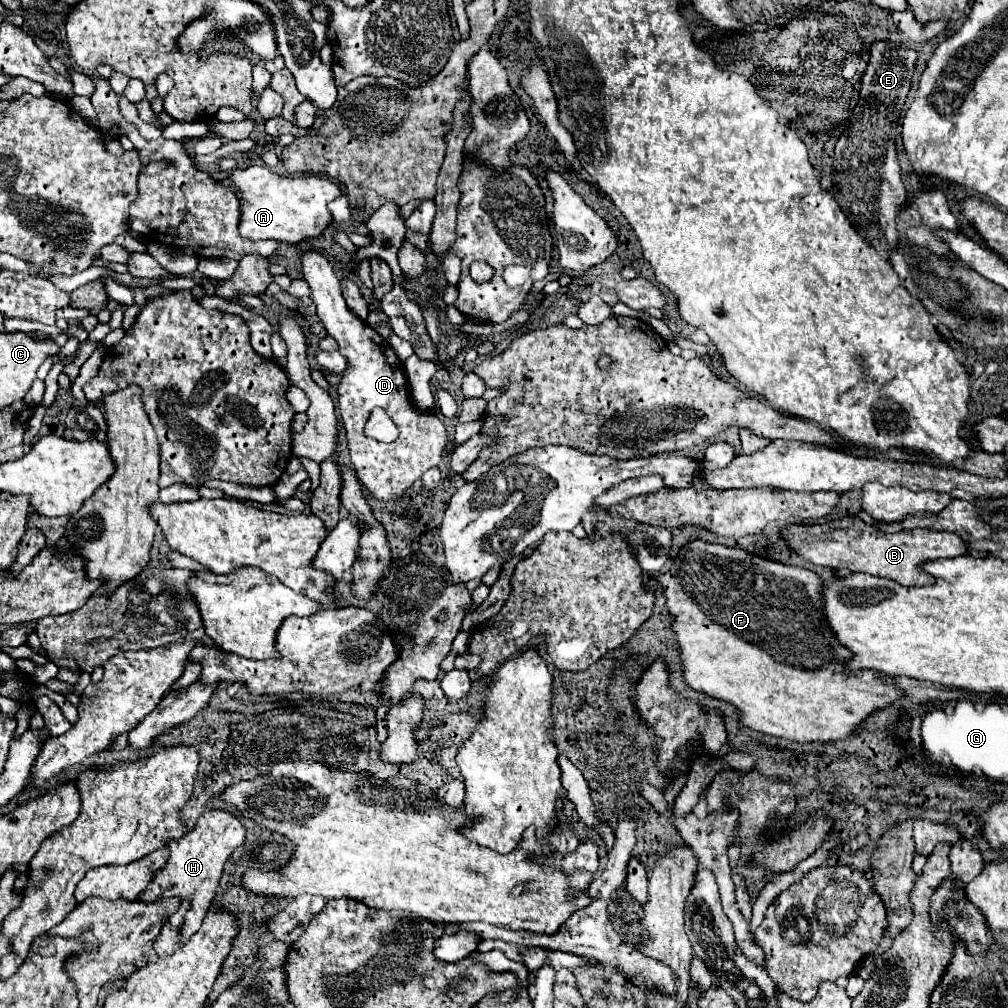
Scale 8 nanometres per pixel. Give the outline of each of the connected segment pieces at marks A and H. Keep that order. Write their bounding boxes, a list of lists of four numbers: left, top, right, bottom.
[[230,165,342,245],[138,809,246,941]]

